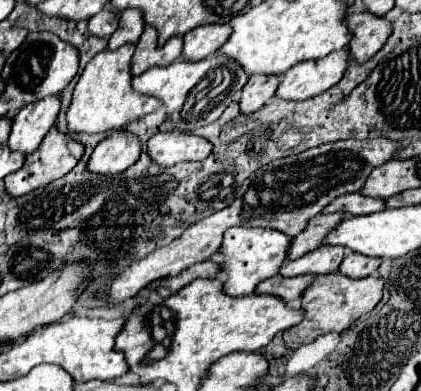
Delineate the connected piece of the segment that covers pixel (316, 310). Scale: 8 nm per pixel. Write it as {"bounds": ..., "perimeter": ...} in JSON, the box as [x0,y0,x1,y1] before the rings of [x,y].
{"bounds":[283,271,385,349],"perimeter":[[[337,271],[337,273],[327,273],[327,275],[315,277],[313,285],[301,297],[305,317],[299,325],[295,325],[283,333],[285,345],[291,349],[297,349],[301,345],[315,341],[319,335],[325,335],[331,331],[337,331],[337,333],[345,331],[353,321],[357,321],[359,317],[373,311],[373,307],[383,297],[383,287],[385,287],[385,281],[379,275],[371,275],[371,277],[363,277],[363,279],[351,279],[351,277]]]}

